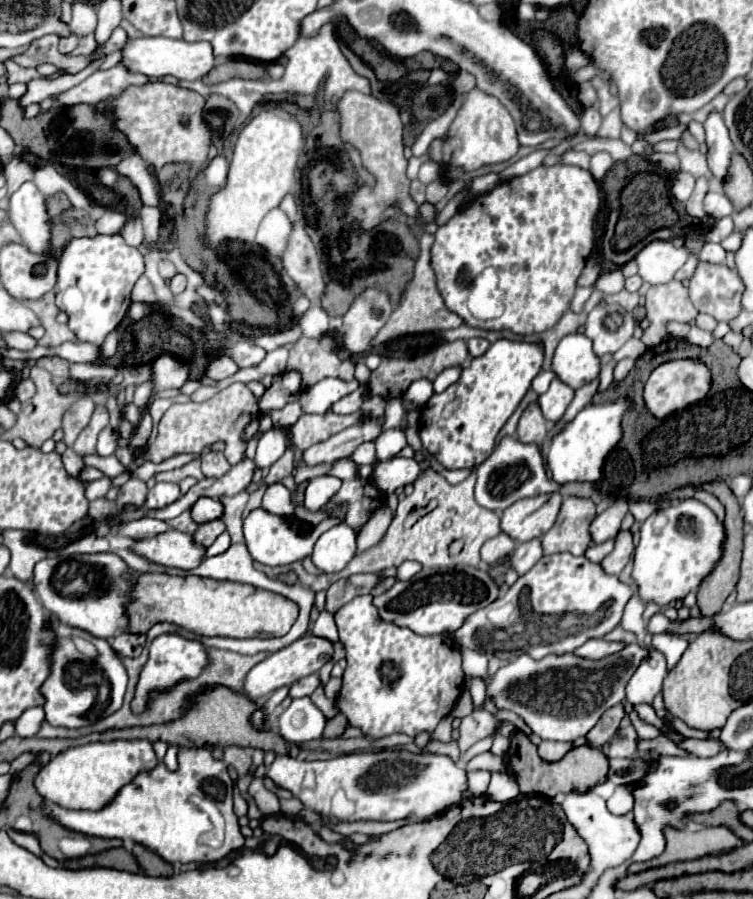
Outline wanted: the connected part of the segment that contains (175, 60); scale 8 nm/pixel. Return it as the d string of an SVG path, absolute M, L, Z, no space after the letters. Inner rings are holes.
M141 37L141 39L129 39L129 43L123 47L123 59L121 63L133 71L133 73L143 73L147 77L163 77L163 75L173 75L177 79L187 79L187 81L197 81L209 73L215 65L213 57L213 47L207 41L197 41L197 43L187 43L183 39L169 39L169 37Z

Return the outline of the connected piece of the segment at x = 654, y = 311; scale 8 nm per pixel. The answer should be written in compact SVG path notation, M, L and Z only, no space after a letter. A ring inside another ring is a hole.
M679 281L653 285L649 289L649 297L645 299L647 319L651 321L651 327L643 335L643 343L647 347L659 345L667 337L665 325L669 321L691 323L699 313L687 295L687 287Z

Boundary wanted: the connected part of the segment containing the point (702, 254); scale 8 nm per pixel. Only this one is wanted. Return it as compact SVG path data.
M705 243L703 249L699 251L699 259L701 261L709 261L709 263L723 263L725 255L727 253L719 243Z

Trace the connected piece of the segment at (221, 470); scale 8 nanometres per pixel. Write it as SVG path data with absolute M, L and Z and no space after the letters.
M209 451L201 459L201 469L205 477L223 477L231 469L231 465L221 451Z

